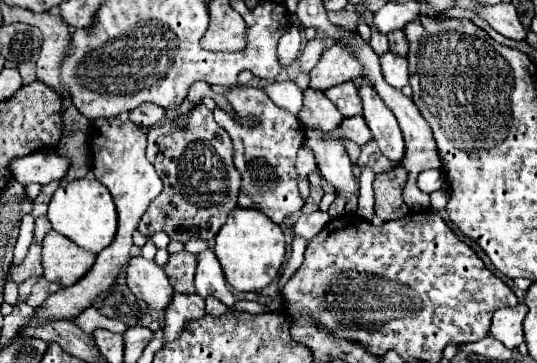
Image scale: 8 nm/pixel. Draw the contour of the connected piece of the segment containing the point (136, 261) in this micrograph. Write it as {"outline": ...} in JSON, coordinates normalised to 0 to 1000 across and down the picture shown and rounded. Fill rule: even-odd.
{"outline":[[[251,705],[236,727],[236,788],[240,799],[270,826],[289,854],[311,854],[322,826],[322,782],[315,782],[315,760],[296,738],[285,716],[270,716],[266,705]]]}

